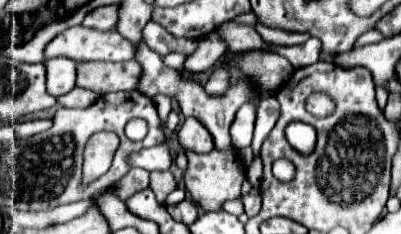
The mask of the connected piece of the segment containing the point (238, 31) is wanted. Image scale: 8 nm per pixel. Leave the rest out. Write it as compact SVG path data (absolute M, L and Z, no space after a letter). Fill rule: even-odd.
M225 22L225 26L221 26L219 32L229 42L231 52L247 52L247 50L277 52L279 50L279 46L273 46L273 44L261 40L261 36L252 26Z

